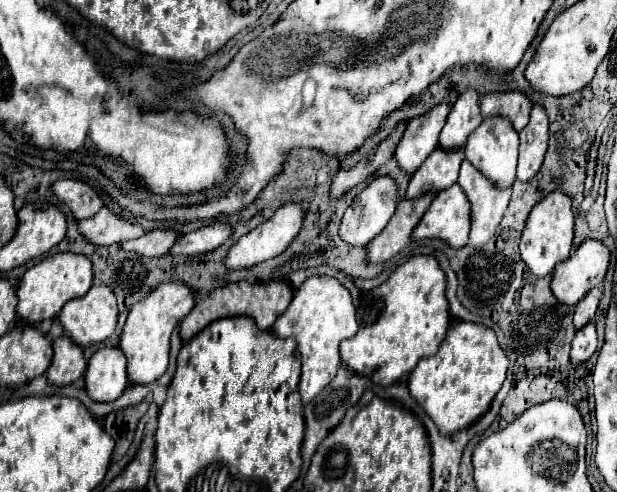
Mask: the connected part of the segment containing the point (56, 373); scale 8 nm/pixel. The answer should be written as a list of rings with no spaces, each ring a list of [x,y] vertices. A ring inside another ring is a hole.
[[[61,336],[53,340],[53,360],[45,376],[55,386],[67,386],[85,374],[87,362],[83,350],[69,338]]]

